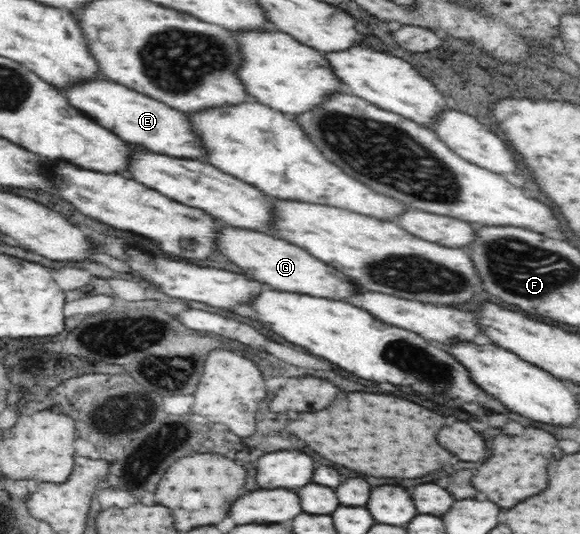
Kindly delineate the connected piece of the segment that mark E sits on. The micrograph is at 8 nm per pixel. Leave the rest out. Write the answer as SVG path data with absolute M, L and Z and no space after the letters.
M92 78L80 82L82 88L64 88L62 94L68 100L70 106L92 118L96 124L106 128L108 132L120 136L124 142L132 144L146 144L152 152L176 156L176 158L198 158L204 152L200 152L200 144L196 144L196 136L192 136L192 130L188 128L188 122L184 120L184 114L168 108L166 104L144 96L140 92L134 92L130 88L124 88L120 84L112 84L110 80Z

